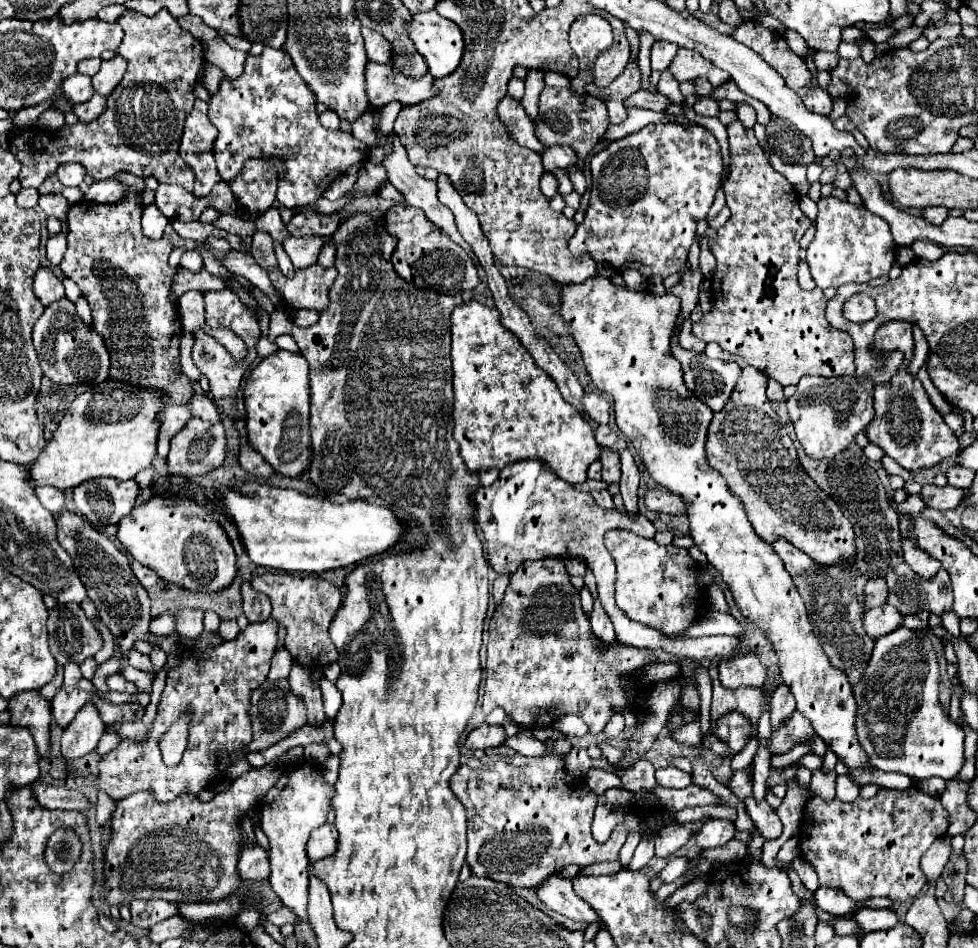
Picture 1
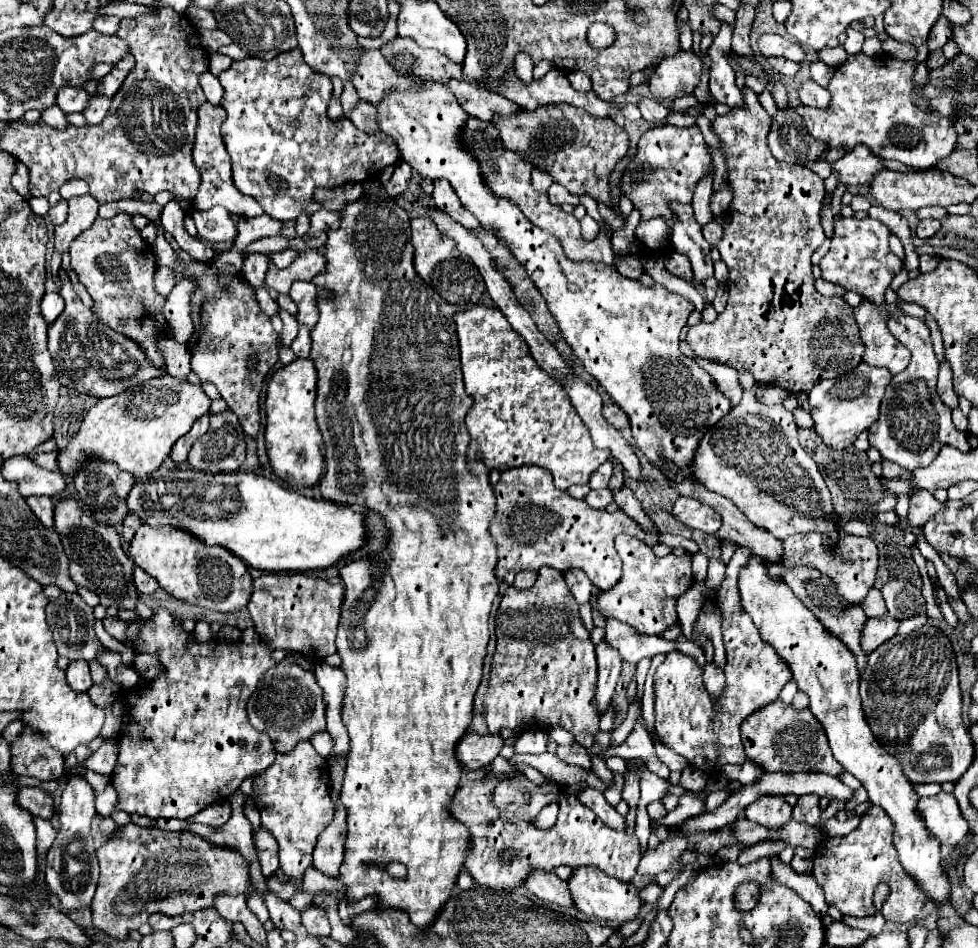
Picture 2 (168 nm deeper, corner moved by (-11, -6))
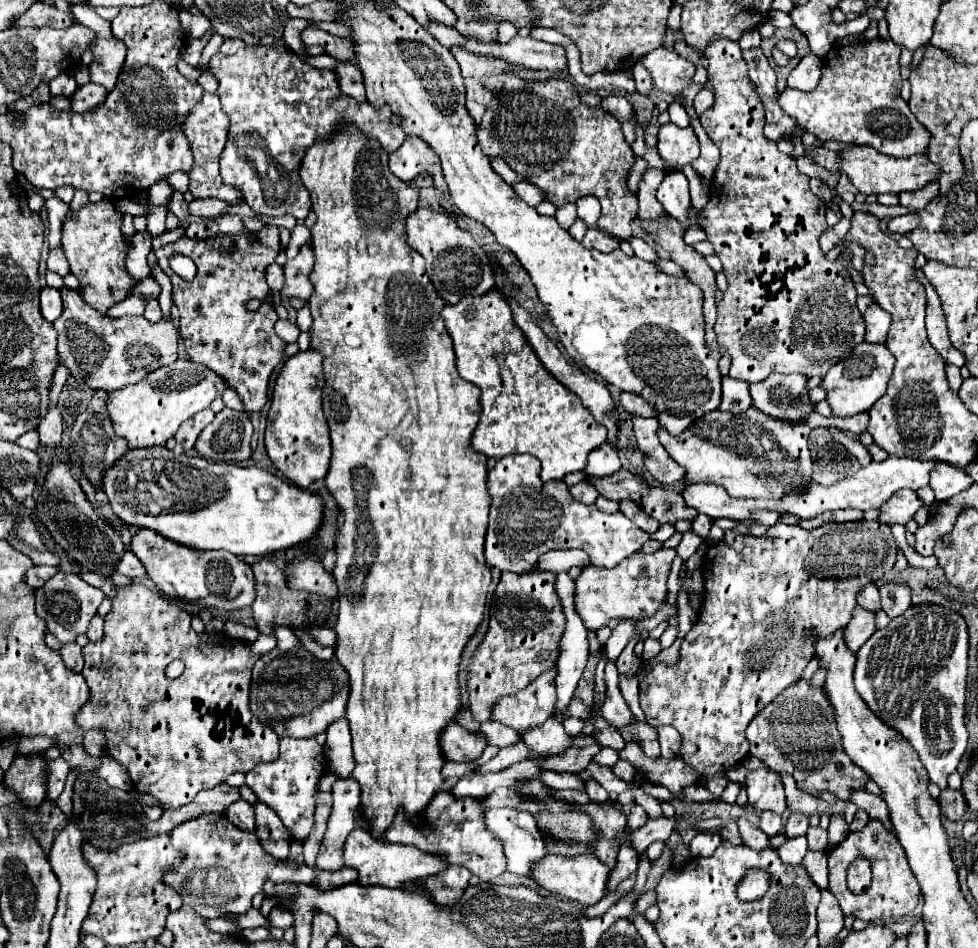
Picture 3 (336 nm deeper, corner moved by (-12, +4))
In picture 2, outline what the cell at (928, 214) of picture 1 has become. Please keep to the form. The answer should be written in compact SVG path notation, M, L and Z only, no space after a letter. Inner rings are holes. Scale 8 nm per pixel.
M923 219L923 221L919 221L915 233L921 239L931 239L939 229L941 229L941 221L937 221L937 219Z

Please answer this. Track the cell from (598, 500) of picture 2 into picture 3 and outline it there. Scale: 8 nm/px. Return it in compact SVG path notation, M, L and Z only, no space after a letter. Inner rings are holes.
M580 481L580 483L572 485L570 495L584 505L592 505L598 499L598 491L594 491L594 487L590 487L588 481Z

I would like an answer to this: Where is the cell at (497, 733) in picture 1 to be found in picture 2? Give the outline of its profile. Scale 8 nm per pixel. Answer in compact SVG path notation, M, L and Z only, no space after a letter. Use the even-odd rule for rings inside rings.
M467 733L463 741L457 745L457 759L461 761L463 767L481 769L499 755L501 747L503 747L501 735Z

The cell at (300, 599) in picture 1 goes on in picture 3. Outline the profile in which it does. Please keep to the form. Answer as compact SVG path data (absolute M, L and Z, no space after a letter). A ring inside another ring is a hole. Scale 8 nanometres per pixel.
M266 555L260 561L252 565L254 577L256 577L256 599L252 603L254 611L254 621L260 633L272 633L274 625L294 625L294 627L308 627L306 619L306 605L308 605L308 595L302 595L302 591L290 591L286 587L284 579L284 557L280 555Z

